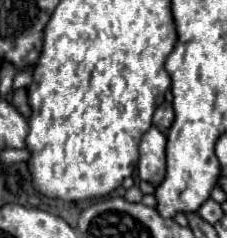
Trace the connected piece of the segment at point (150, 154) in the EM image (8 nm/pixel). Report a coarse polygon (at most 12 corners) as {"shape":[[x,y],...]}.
{"shape":[[166,135],[140,141],[138,177],[156,187],[166,175]]}

